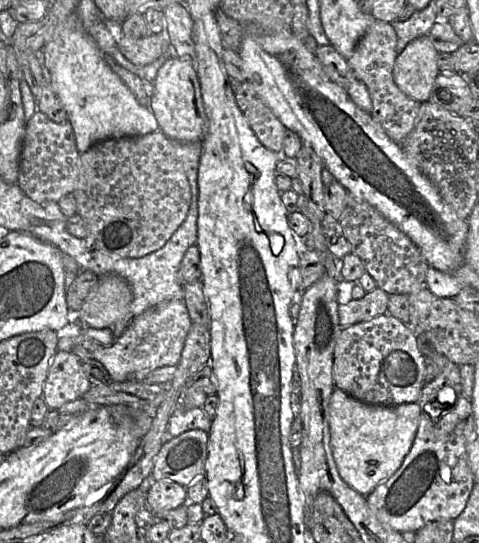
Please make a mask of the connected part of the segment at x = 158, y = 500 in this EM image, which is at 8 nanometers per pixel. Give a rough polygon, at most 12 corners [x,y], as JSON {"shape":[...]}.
{"shape":[[172,480],[152,483],[146,506],[162,514],[187,502],[187,487]]}

